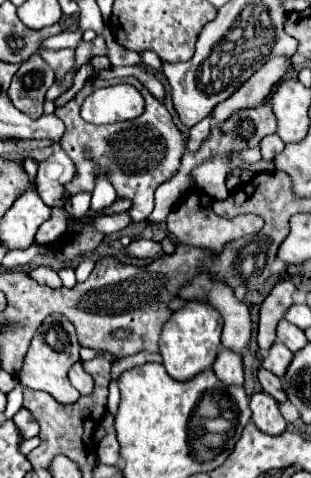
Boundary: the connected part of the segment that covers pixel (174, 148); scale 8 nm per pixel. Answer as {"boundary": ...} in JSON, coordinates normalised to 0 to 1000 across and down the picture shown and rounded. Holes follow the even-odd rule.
{"boundary":[[[289,163],[277,167],[277,176],[264,180],[264,188],[206,222],[180,226],[180,238],[199,247],[199,255],[212,259],[212,276],[193,293],[193,310],[206,310],[206,318],[219,318],[219,326],[232,326],[232,335],[244,335],[244,368],[232,377],[232,385],[219,385],[219,402],[251,406],[251,402],[296,402],[302,393],[302,372],[341,351],[354,364],[354,381],[373,393],[379,410],[392,414],[418,414],[431,423],[424,439],[412,444],[431,464],[469,460],[482,452],[482,444],[495,439],[495,397],[547,377],[572,347],[579,347],[579,331],[592,322],[598,310],[598,289],[566,272],[553,243],[540,238],[540,230],[527,226],[527,218],[514,209],[502,209],[437,163],[373,163],[373,167],[322,167],[322,163]],[[379,172],[412,172],[431,176],[444,188],[463,188],[457,201],[469,209],[469,230],[450,247],[424,251],[424,255],[399,255],[399,259],[347,259],[347,264],[309,264],[309,259],[283,259],[257,247],[257,218],[277,209],[277,201],[289,197],[289,188],[341,180],[341,176],[379,176]],[[270,305],[296,310],[296,335],[277,335],[270,326]]]}

